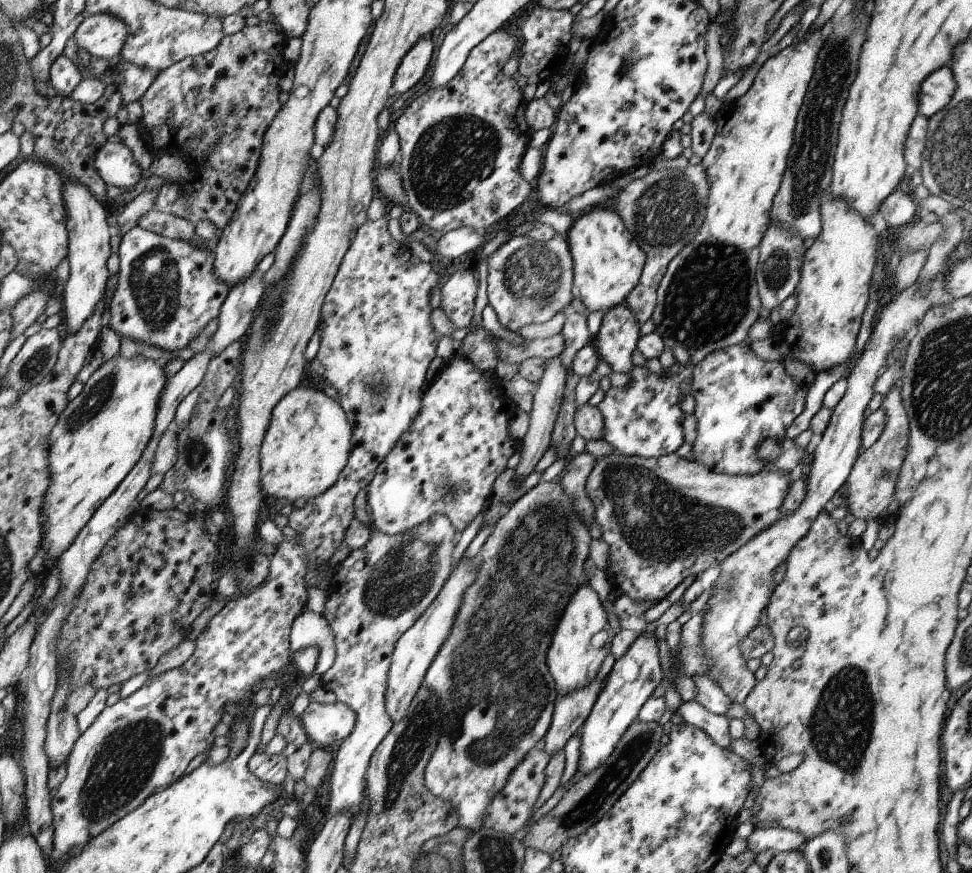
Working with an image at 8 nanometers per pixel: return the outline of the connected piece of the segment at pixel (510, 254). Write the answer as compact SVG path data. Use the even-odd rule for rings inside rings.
M562 234L551 241L538 241L528 236L514 236L488 258L488 301L495 311L498 322L506 330L519 333L528 324L540 324L564 312L572 302L572 258L567 238Z

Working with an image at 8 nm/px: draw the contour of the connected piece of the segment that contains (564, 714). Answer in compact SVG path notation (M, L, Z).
M612 659L606 660L602 664L600 676L594 678L588 686L584 686L584 688L572 692L572 694L566 692L566 696L558 694L550 729L541 743L545 751L549 753L550 758L563 750L568 740L586 722L586 718L590 715L599 696L604 678L609 676L612 671L612 663Z

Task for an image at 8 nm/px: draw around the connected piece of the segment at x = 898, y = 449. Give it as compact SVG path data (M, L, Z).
M892 388L890 394L886 394L881 408L886 412L886 428L883 428L882 436L876 440L866 451L858 456L857 463L853 465L853 471L849 476L848 488L845 494L845 503L848 511L860 520L879 521L882 514L895 500L896 480L902 468L902 462L908 454L908 433L910 422L901 400L901 388Z

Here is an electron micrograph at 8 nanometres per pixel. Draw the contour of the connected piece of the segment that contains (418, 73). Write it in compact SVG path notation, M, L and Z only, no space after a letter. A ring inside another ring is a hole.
M420 40L397 69L392 94L406 94L408 90L412 90L412 86L416 86L416 82L426 74L432 62L432 54L434 54L432 40Z

